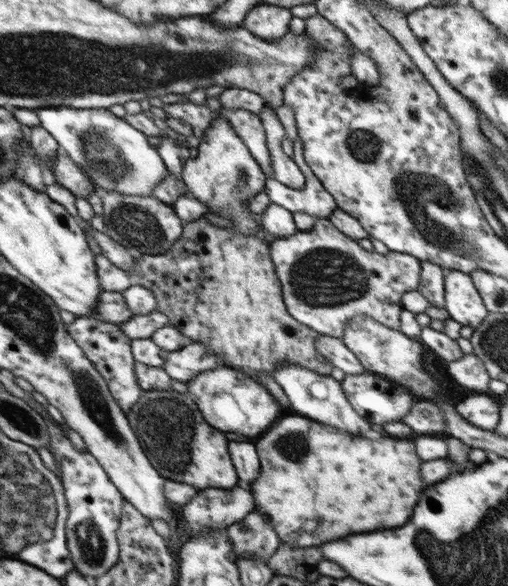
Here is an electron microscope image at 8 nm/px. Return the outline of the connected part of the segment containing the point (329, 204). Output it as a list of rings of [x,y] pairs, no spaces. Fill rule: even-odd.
[[[297,136],[293,141],[292,160],[305,172],[306,184],[300,189],[292,189],[273,177],[267,181],[266,193],[272,203],[288,209],[292,213],[304,212],[312,217],[327,218],[336,208],[336,199],[326,191],[322,181],[312,173],[303,155],[302,141]]]

